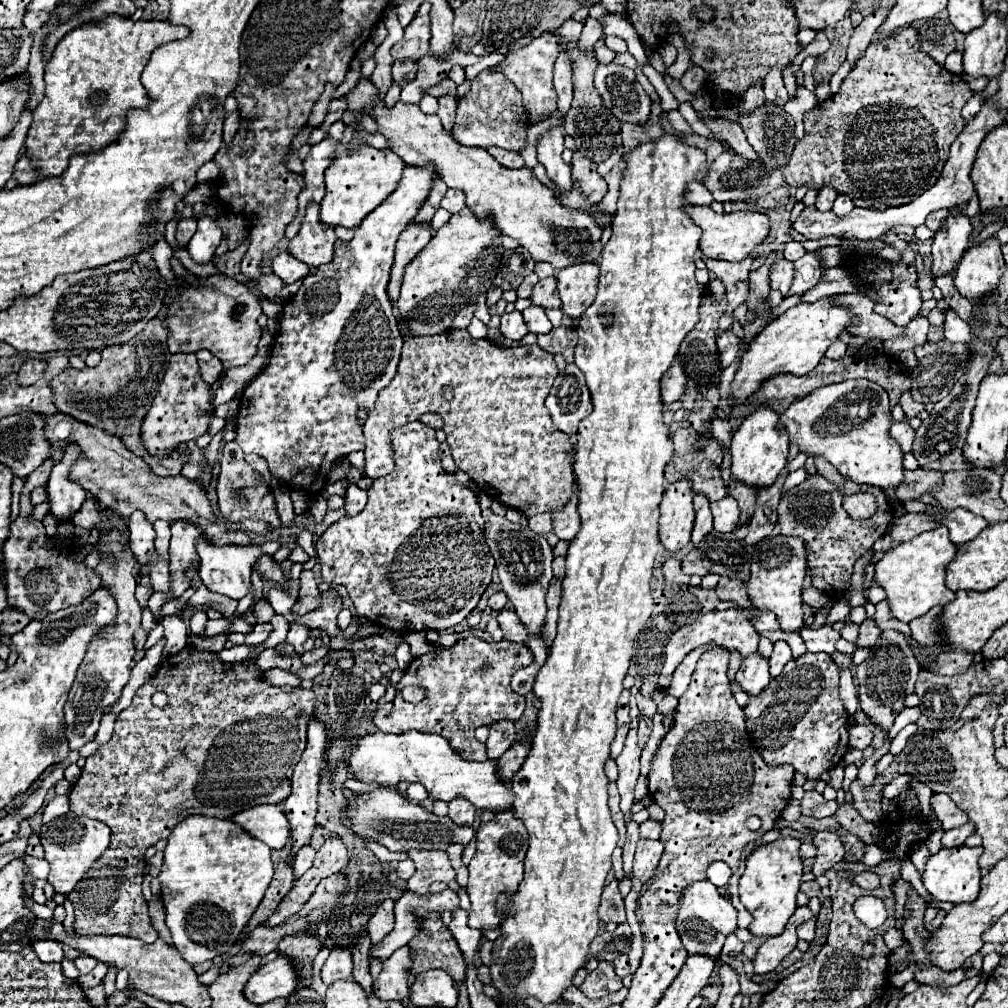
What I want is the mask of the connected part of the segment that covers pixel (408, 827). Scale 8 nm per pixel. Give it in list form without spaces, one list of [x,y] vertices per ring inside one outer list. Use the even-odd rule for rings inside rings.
[[[376,788],[372,792],[356,794],[354,800],[348,800],[346,804],[346,818],[350,820],[350,830],[362,838],[372,840],[388,850],[410,850],[410,848],[426,848],[426,850],[446,850],[448,844],[468,844],[474,838],[474,828],[460,828],[452,824],[448,816],[440,818],[416,802],[410,802],[402,794],[398,794],[394,788]]]

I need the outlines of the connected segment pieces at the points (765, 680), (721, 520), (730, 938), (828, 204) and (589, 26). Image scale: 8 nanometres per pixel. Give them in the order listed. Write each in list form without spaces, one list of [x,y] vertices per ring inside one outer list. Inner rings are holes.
[[[760,654],[748,656],[748,660],[744,660],[740,670],[736,672],[736,682],[748,696],[760,694],[770,684],[768,660],[764,660]]]
[[[726,496],[714,504],[710,504],[712,516],[714,516],[714,530],[716,532],[732,532],[738,524],[740,508],[738,502],[732,496]]]
[[[732,933],[726,937],[721,954],[739,954],[742,952],[743,947],[744,944]]]
[[[822,188],[820,192],[818,192],[818,198],[816,198],[816,208],[820,208],[822,212],[826,212],[826,210],[832,210],[832,204],[834,204],[834,200],[836,200],[836,190],[834,188]]]
[[[586,20],[586,26],[584,26],[582,36],[580,36],[580,48],[592,52],[594,44],[602,38],[602,34],[604,34],[604,30],[602,30],[602,24],[598,20]]]

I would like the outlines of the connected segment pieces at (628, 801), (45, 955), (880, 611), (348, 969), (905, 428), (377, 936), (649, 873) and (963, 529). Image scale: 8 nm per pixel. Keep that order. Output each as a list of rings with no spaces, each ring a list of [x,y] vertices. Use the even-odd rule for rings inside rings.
[[[634,728],[628,732],[624,750],[616,758],[616,764],[618,764],[618,772],[620,772],[620,778],[616,782],[620,798],[622,798],[620,808],[626,816],[630,816],[630,808],[634,802],[634,786],[636,786],[636,778],[640,774],[640,748],[638,748],[638,736],[636,736]]]
[[[38,940],[36,944],[32,944],[34,952],[38,954],[38,958],[42,962],[62,962],[64,954],[58,942],[50,942],[50,940]]]
[[[882,600],[880,604],[876,604],[874,622],[876,622],[876,626],[882,628],[882,630],[886,630],[886,628],[896,628],[896,630],[904,632],[904,634],[908,636],[908,640],[912,640],[912,638],[910,638],[910,628],[908,628],[908,624],[896,620],[896,618],[890,614],[890,608],[888,608],[888,604],[884,604],[884,600]]]
[[[332,948],[328,960],[320,970],[320,978],[324,984],[332,984],[336,980],[353,980],[353,958],[346,948]]]
[[[900,422],[900,424],[892,424],[890,428],[890,436],[902,446],[902,452],[910,452],[912,450],[912,442],[914,442],[914,430],[910,428],[910,424]]]
[[[384,900],[376,914],[372,914],[372,918],[368,920],[368,930],[370,930],[370,938],[372,938],[372,946],[376,946],[390,930],[394,924],[394,900]]]
[[[640,838],[634,856],[634,876],[642,882],[650,880],[654,876],[658,860],[662,858],[662,852],[664,852],[664,844],[660,840]]]
[[[930,506],[926,514],[936,516],[936,522],[946,526],[950,530],[950,540],[960,546],[964,542],[970,542],[974,536],[978,536],[980,530],[988,526],[988,522],[981,516],[976,516],[964,508],[956,510],[942,510],[940,506]]]

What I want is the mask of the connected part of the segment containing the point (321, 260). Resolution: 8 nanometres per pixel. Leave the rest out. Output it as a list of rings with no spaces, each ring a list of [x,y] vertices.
[[[308,204],[306,216],[296,238],[290,240],[288,252],[310,268],[318,268],[328,264],[334,258],[334,242],[336,234],[330,228],[320,224],[320,208],[318,204]]]

